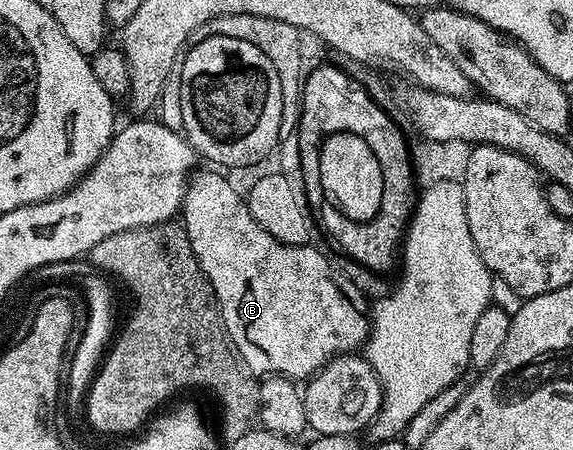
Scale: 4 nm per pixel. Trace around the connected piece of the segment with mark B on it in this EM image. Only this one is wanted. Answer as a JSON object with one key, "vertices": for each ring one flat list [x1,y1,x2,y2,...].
{"vertices":[[216,170,199,171,186,186,180,214,185,215,183,226,191,241,191,249,215,289,225,333,245,370,257,377,281,375,290,380,305,381,336,355,348,355,364,348,371,326,367,303,365,307,351,280,345,279,342,283,337,280,337,271,329,264,330,256,308,245,296,247,271,237,271,233,251,217,248,202,230,188,224,174]]}

